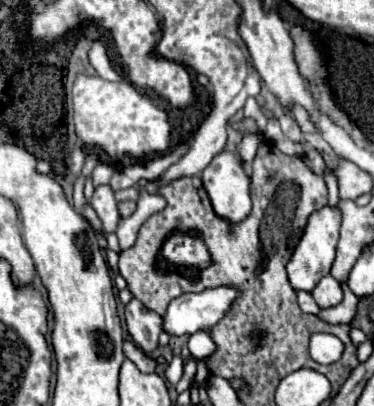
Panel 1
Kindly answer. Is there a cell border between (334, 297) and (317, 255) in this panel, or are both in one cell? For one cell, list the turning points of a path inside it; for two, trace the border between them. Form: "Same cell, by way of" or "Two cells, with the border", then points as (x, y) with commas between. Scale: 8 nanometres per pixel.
Two cells, with the border (310, 292), (318, 285), (318, 282), (320, 282), (320, 280), (322, 280), (324, 276), (330, 275)

